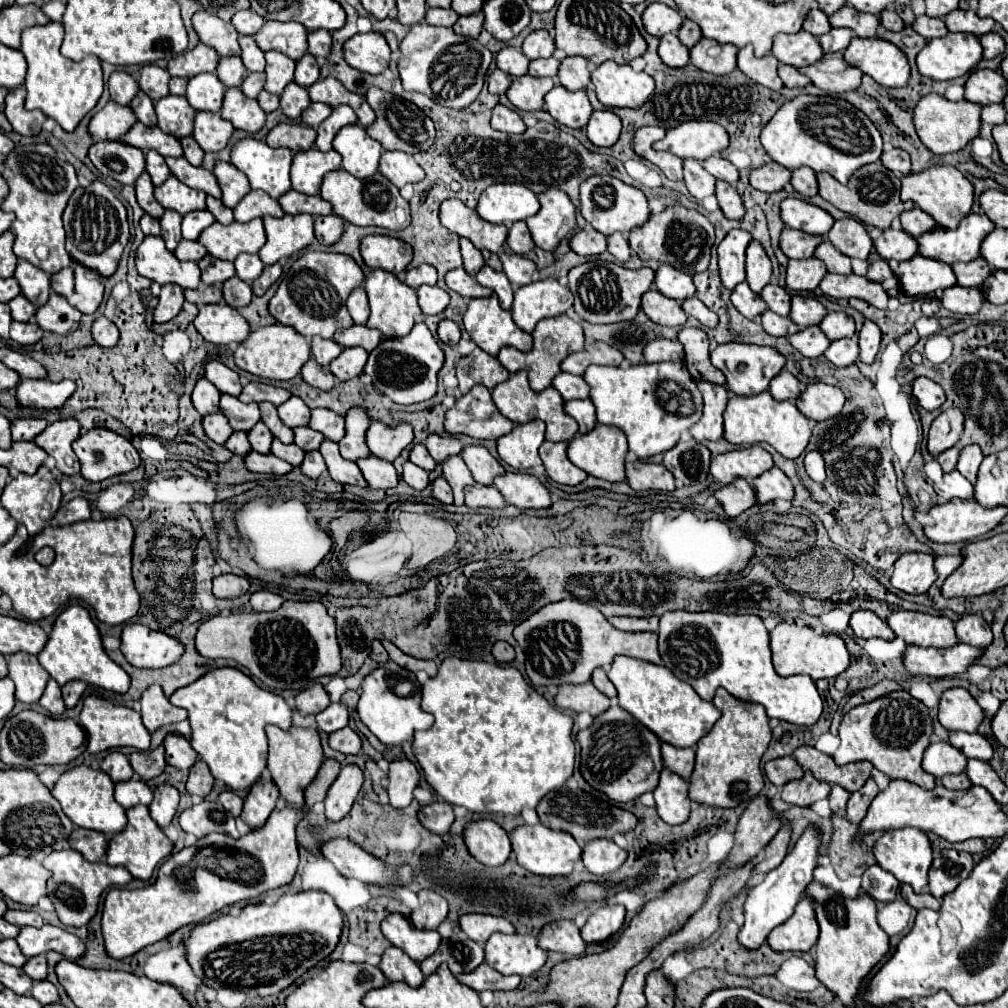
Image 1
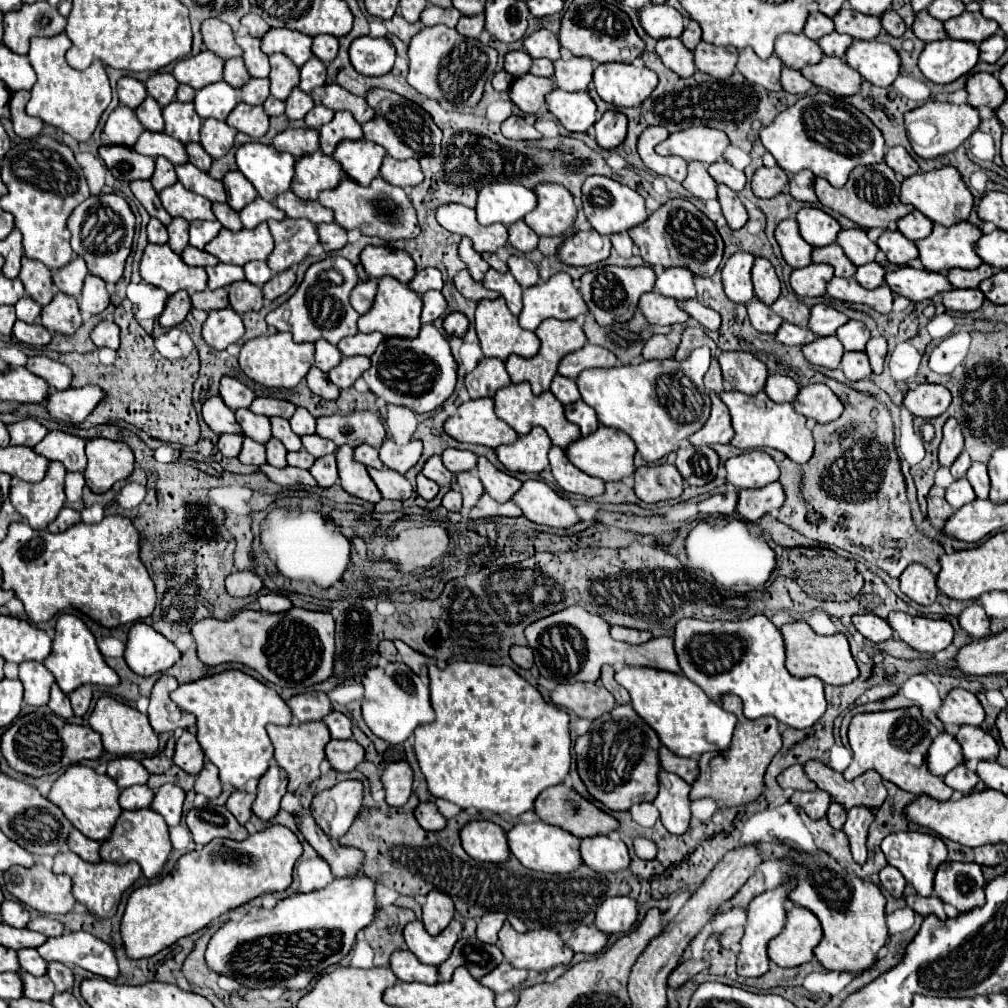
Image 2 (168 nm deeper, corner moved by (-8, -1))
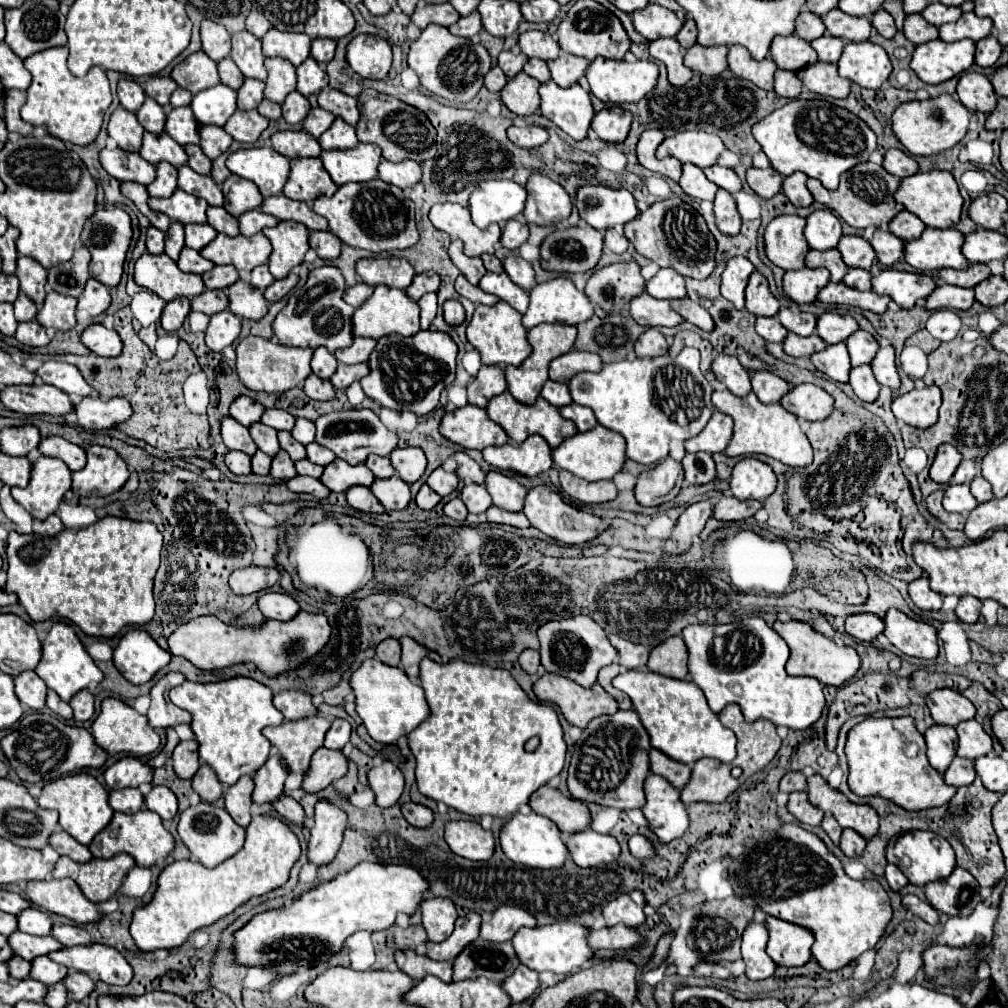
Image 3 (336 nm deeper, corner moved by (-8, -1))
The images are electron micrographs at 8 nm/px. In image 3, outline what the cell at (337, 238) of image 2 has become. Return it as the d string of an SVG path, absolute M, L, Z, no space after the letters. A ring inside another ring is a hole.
M329 230L311 232L309 246L319 254L319 258L337 258L341 254L341 240L337 240Z

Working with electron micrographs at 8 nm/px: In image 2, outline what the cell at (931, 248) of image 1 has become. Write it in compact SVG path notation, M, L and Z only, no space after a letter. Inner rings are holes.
M969 222L955 226L933 226L933 232L917 240L919 260L929 272L947 272L951 268L973 270L983 260L975 254L975 242L981 238L981 230Z

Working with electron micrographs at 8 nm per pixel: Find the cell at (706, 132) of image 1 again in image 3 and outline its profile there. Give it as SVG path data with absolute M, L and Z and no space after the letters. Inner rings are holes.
M679 132L677 136L665 138L661 142L661 146L657 148L657 156L675 156L683 164L691 162L699 168L705 168L713 166L723 150L725 144L719 140L719 136L707 132Z

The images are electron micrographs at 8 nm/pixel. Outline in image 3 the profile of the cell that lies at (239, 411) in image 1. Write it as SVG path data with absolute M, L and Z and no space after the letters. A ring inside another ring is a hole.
M263 422L251 424L251 438L255 440L255 444L259 446L259 450L263 450L269 456L275 456L279 452L279 442L277 442L277 430L265 426Z

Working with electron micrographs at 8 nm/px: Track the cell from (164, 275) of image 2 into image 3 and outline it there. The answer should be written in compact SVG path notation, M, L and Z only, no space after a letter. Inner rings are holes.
M145 252L135 262L135 282L153 290L167 302L177 296L193 298L197 292L205 290L203 278L199 274L185 274L177 268L175 260L169 260L169 256L153 256L149 252Z

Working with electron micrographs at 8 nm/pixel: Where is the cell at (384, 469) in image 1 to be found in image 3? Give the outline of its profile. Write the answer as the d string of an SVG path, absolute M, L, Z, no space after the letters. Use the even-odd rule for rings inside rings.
M391 476L385 480L375 478L375 482L371 484L371 492L387 510L401 510L411 500L409 484L405 484L399 476Z

